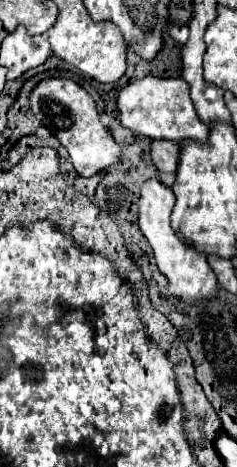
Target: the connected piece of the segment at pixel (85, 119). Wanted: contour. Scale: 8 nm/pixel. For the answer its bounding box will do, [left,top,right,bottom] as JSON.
[30,78,120,176]

